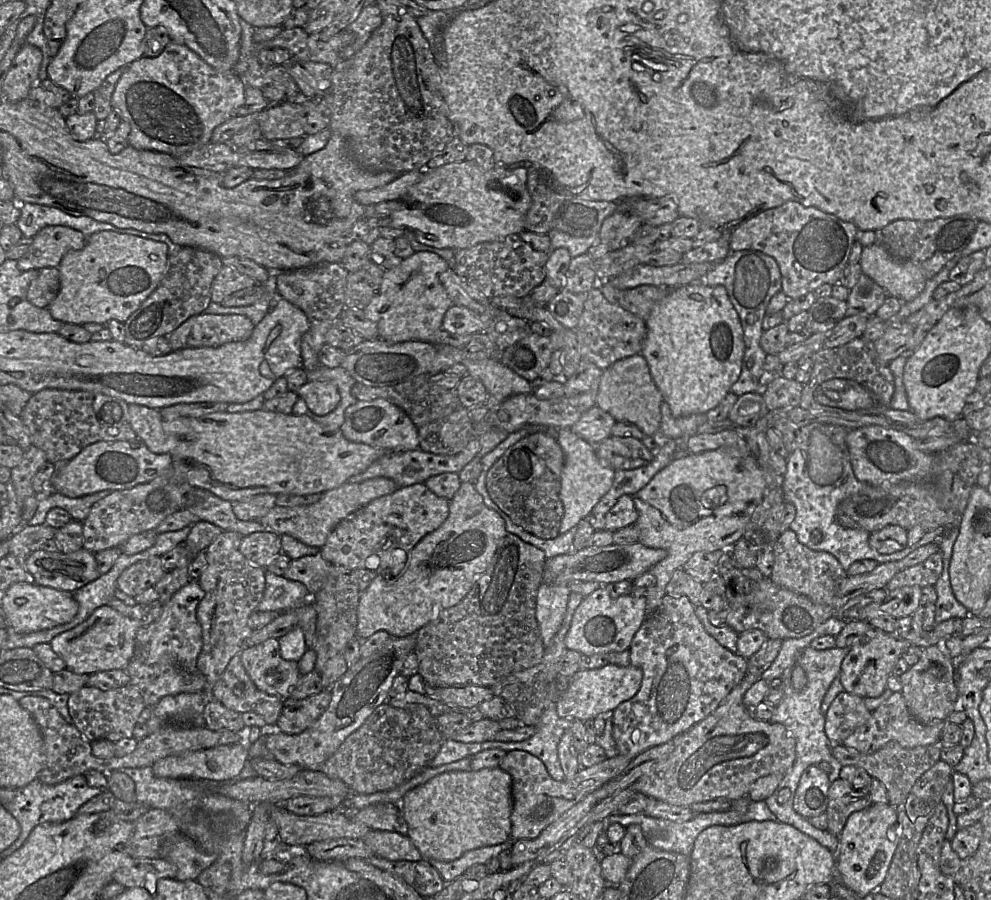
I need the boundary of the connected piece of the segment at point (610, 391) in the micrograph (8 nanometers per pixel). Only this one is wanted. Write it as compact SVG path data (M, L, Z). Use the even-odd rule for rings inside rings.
M642 354L617 361L603 371L597 406L617 422L633 423L642 430L644 435L653 436L660 427L662 401L662 394L655 385L648 363Z

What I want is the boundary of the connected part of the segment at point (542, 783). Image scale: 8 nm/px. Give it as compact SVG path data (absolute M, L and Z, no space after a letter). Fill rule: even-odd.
M508 751L499 768L509 773L513 778L511 840L538 837L546 827L584 797L619 775L631 760L631 758L618 754L592 767L581 768L571 780L556 781L549 775L544 763L538 757L527 751Z

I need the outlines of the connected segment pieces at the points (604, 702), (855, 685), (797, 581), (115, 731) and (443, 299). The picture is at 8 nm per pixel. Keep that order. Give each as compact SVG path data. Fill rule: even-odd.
M608 664L597 669L578 670L558 699L557 713L564 719L594 720L602 713L613 712L621 703L634 697L641 687L642 678L642 670L632 665L620 667Z
M872 628L853 642L849 653L843 659L839 677L845 691L863 699L879 697L887 689L887 680L902 653L911 646L911 642L895 633Z
M788 528L773 546L774 563L770 579L778 586L808 597L821 605L832 605L833 597L847 576L840 562L828 552L816 551L801 544L795 532Z
M86 685L70 694L68 700L73 724L91 743L99 740L115 743L121 739L134 738L134 727L138 723L141 713L147 707L140 690L133 685L107 691Z
M420 251L403 259L403 261L385 270L378 292L363 309L366 317L378 328L379 339L390 343L410 340L434 342L434 334L442 329L442 321L446 311L453 305L444 286L440 282L440 274L449 268L448 262L433 252Z

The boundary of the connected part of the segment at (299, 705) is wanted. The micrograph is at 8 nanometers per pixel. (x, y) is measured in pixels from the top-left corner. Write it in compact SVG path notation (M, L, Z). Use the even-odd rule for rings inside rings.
M330 688L305 699L286 699L275 728L287 734L300 734L325 712L330 701Z

